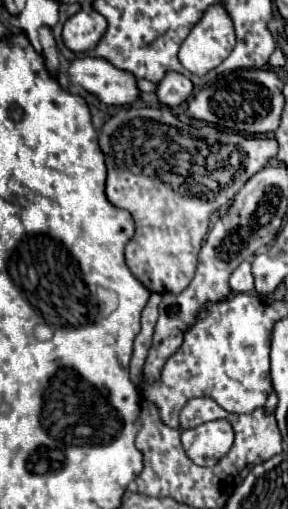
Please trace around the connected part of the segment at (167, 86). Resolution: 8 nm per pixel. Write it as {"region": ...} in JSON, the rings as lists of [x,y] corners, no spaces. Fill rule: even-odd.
{"region":[[[170,71],[168,75],[164,75],[164,79],[156,83],[156,97],[160,103],[168,107],[176,107],[184,103],[192,95],[192,91],[194,91],[192,81],[176,71]]]}

